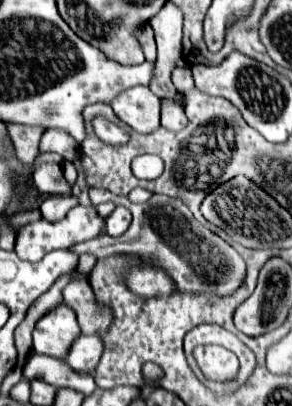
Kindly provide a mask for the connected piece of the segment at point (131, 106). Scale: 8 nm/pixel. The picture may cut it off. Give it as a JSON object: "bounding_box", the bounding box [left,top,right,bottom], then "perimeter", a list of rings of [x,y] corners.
{"bounding_box":[111,87,161,117],"perimeter":[[[131,87],[115,97],[111,103],[117,117],[159,117],[161,99],[151,89]]]}

